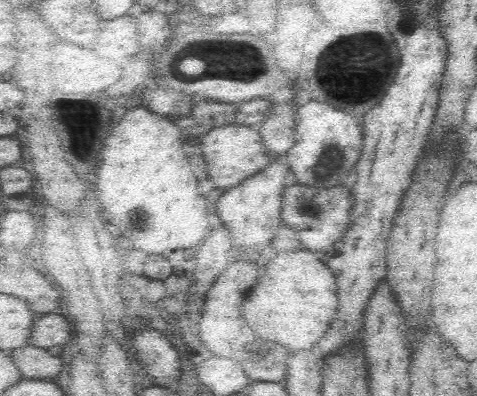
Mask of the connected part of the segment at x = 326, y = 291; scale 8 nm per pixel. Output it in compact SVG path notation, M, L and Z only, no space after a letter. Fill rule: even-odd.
M280 232L280 238L273 252L281 250L283 246L293 246L295 252L281 252L273 260L269 260L253 286L249 286L243 302L241 302L241 318L245 324L261 338L279 342L281 346L289 350L303 350L311 348L319 336L327 330L331 318L337 310L337 278L329 272L329 268L315 258L311 252L303 252L296 245L296 239L292 233ZM321 272L321 274L311 274Z

